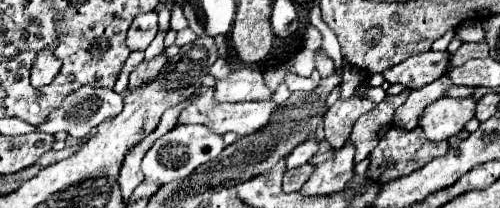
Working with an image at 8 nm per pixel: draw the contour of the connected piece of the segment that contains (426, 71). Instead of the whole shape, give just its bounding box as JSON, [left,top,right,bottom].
[382,51,450,89]

